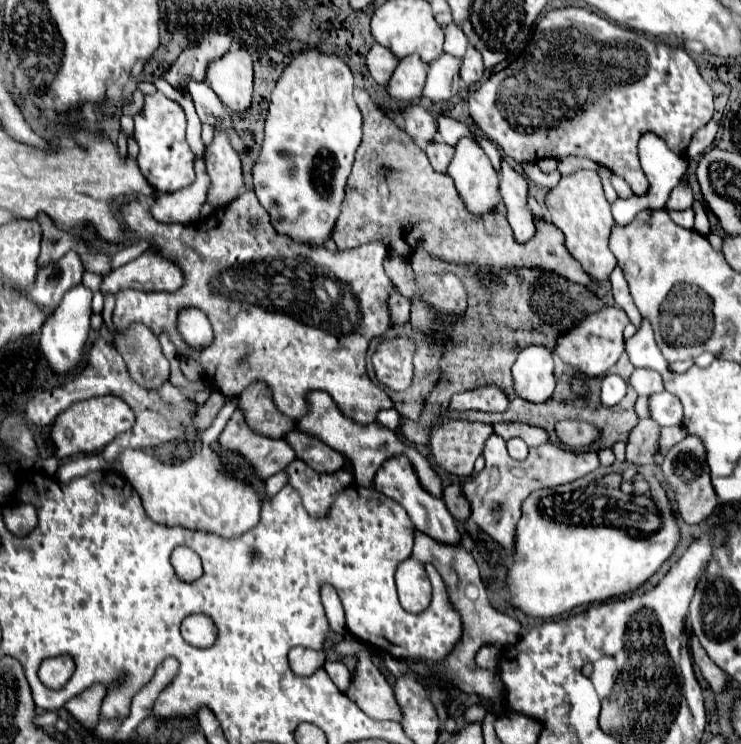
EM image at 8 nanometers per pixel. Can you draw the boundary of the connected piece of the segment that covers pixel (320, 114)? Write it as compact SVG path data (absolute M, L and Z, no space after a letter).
M317 48L303 50L293 58L271 92L271 102L265 118L265 140L259 160L253 168L255 194L261 206L269 212L277 232L287 234L295 242L315 242L323 246L339 218L345 196L345 182L351 172L355 150L361 142L361 112L353 100L353 74L343 58L321 52Z

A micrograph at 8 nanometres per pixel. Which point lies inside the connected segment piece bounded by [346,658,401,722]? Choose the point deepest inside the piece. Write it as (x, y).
(370, 691)

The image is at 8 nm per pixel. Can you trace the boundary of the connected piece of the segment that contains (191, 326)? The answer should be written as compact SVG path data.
M181 310L177 316L177 330L191 352L201 352L213 342L213 328L201 310Z

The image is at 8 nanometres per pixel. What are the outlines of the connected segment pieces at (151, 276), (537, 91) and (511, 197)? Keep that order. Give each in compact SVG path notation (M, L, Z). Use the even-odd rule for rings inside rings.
M151 246L139 258L113 270L103 278L101 292L119 292L123 288L135 288L145 292L175 292L183 286L181 268L163 258L161 252Z
M555 8L551 12L547 12L535 28L535 34L529 44L525 46L525 50L519 54L517 60L513 60L507 68L503 68L501 72L495 72L489 80L485 80L471 96L469 96L469 114L473 118L473 122L479 126L479 130L493 142L497 144L505 156L513 158L515 162L527 162L527 160L541 160L541 158L563 158L563 156L583 156L583 158L591 158L593 162L601 162L603 166L607 166L613 174L621 176L623 180L627 180L627 184L631 186L633 194L641 196L647 192L647 178L641 170L639 158L637 158L637 140L641 138L641 134L645 132L653 132L659 138L665 140L665 144L675 152L685 156L687 144L691 140L691 136L703 128L711 116L713 116L713 90L711 86L701 78L695 62L691 60L691 56L683 50L683 48L673 48L673 46L665 46L663 42L653 42L649 38L645 38L645 34L637 34L633 30L625 30L605 18L601 18L595 12L589 12L587 8Z
M501 156L499 192L507 208L507 220L515 232L515 240L527 242L527 238L535 236L533 214L527 208L527 180L515 170L515 166L505 156Z

